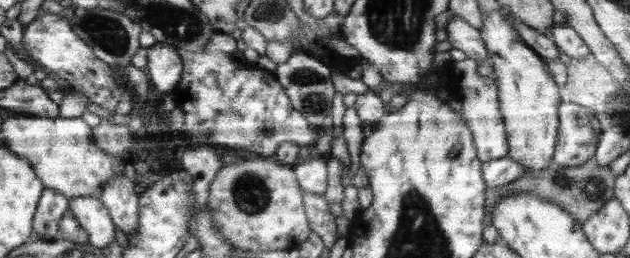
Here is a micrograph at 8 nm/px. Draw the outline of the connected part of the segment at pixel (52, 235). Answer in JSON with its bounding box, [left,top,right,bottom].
[33,188,69,240]

